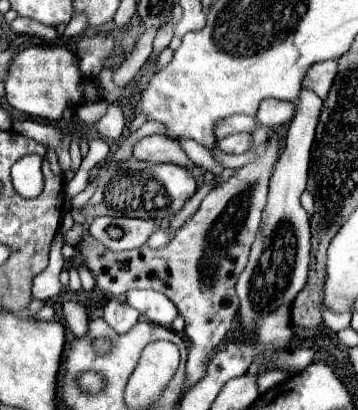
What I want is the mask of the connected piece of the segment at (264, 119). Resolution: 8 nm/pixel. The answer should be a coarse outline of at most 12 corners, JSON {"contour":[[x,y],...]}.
{"contour":[[267,99],[259,105],[257,121],[275,129],[289,123],[293,103]]}

